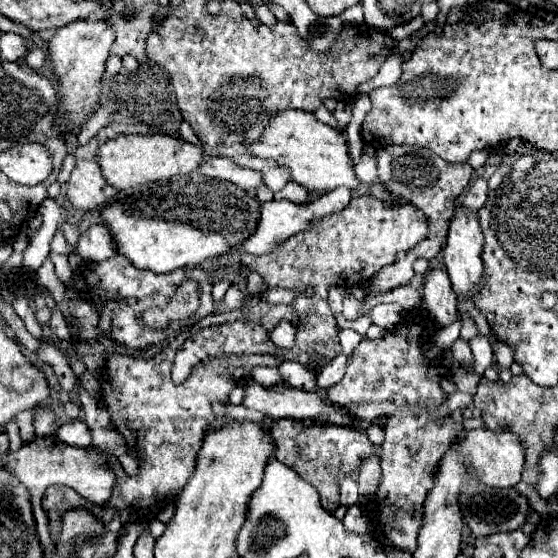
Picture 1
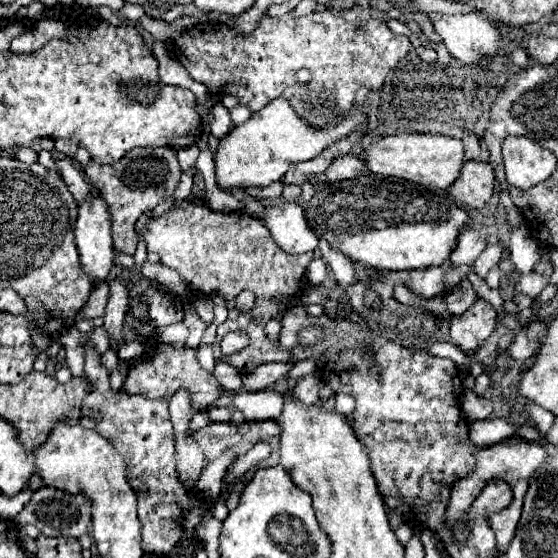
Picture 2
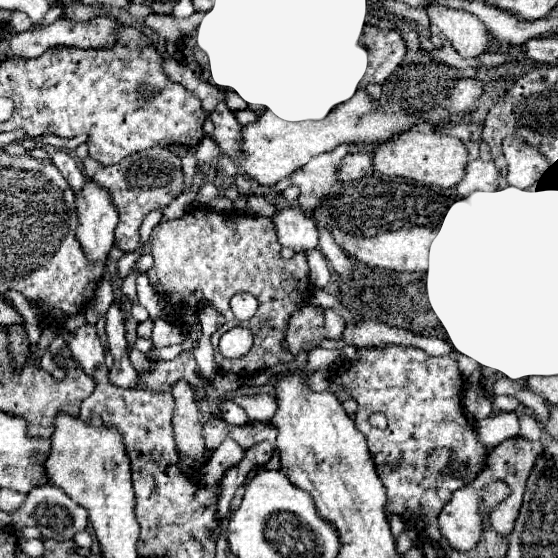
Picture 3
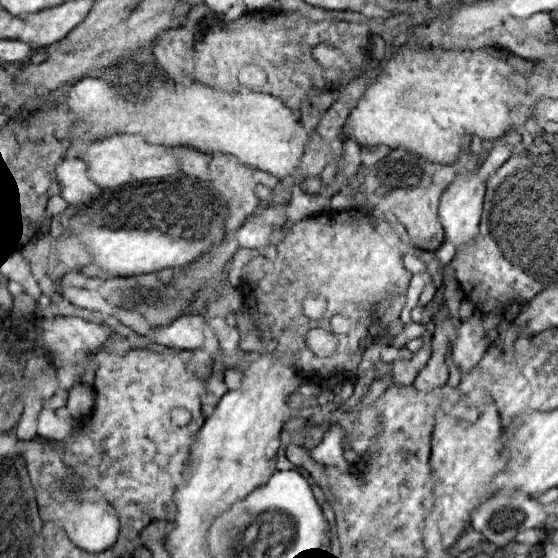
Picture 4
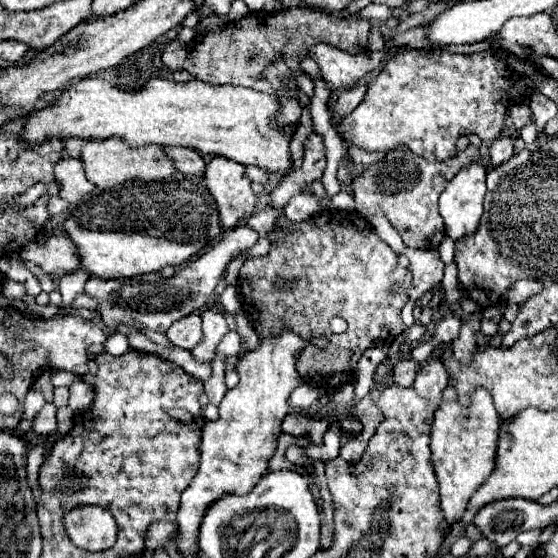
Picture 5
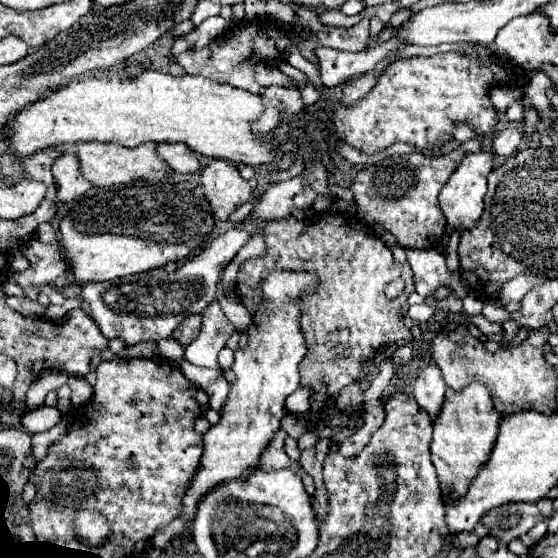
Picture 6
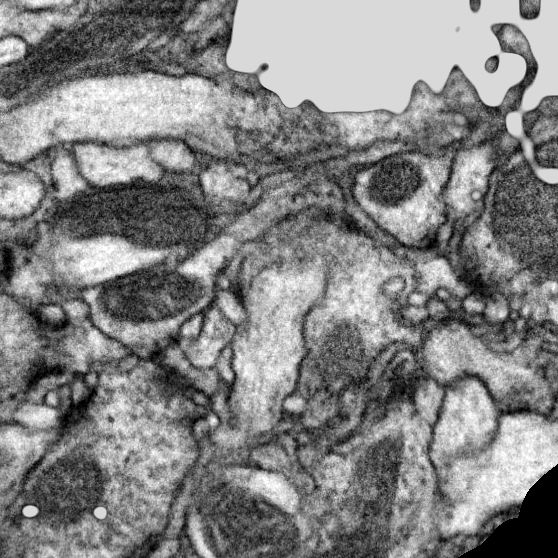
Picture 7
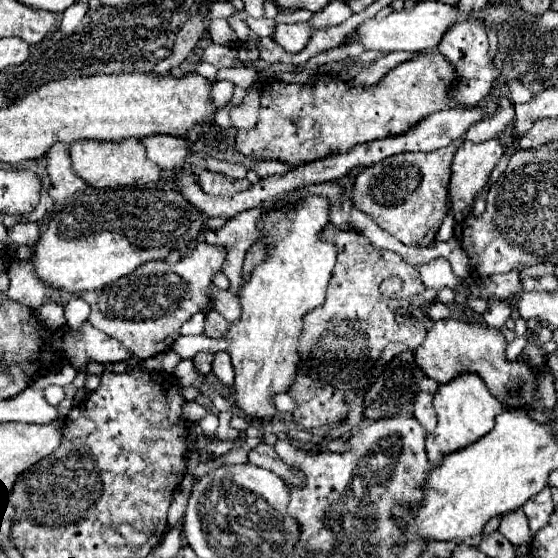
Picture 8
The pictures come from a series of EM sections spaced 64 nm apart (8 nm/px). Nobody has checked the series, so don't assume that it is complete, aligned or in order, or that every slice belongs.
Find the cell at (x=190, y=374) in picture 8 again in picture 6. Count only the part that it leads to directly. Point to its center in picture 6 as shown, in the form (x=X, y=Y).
(x=171, y=350)

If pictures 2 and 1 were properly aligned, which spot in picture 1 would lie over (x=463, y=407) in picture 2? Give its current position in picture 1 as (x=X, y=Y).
(x=94, y=407)

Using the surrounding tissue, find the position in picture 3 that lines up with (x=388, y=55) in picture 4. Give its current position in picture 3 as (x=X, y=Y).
(x=169, y=55)

